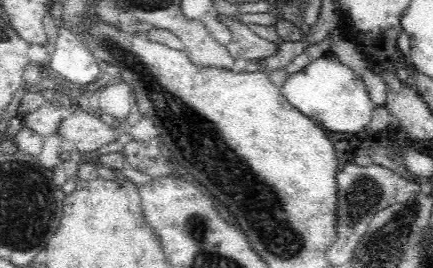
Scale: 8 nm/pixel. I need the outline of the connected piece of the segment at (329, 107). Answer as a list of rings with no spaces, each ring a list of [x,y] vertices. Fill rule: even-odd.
[[[328,53],[303,67],[301,71],[288,75],[279,89],[294,108],[333,133],[363,131],[376,108],[362,78],[351,68],[342,65],[333,53]]]

